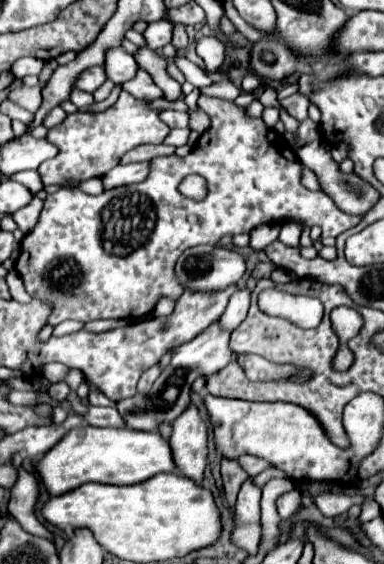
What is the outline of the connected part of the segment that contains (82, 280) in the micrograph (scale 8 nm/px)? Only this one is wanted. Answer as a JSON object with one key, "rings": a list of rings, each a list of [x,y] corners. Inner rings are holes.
{"rings":[[[208,95],[198,97],[198,109],[208,113],[210,129],[200,135],[186,159],[178,159],[176,155],[156,157],[152,159],[152,169],[146,181],[114,187],[100,195],[88,195],[78,189],[60,189],[46,197],[36,227],[26,233],[20,243],[16,271],[30,297],[52,305],[48,325],[56,327],[66,319],[86,323],[92,319],[128,319],[130,315],[132,319],[140,319],[148,315],[160,295],[172,299],[182,295],[182,287],[174,277],[174,263],[182,251],[196,245],[216,245],[224,235],[250,233],[256,225],[282,223],[288,217],[300,219],[308,227],[320,225],[322,237],[338,237],[360,223],[362,217],[342,213],[322,191],[308,191],[302,187],[300,159],[286,137],[268,129],[262,119],[246,115],[246,111],[232,101]],[[190,173],[200,173],[208,181],[208,197],[200,203],[178,193],[180,181]]]}

